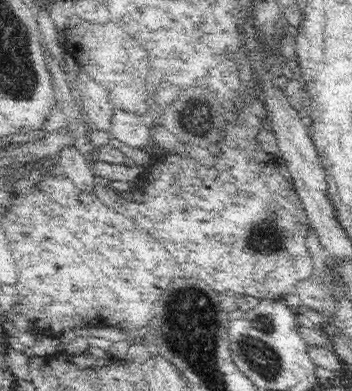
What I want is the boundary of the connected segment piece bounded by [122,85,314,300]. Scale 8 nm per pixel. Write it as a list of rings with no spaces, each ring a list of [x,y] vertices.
[[[250,86],[248,92],[245,94],[244,107],[238,116],[241,122],[238,126],[231,124],[226,128],[225,136],[218,143],[221,147],[221,152],[215,158],[214,165],[207,167],[196,162],[192,157],[180,157],[177,154],[169,154],[158,157],[151,165],[148,165],[147,172],[136,180],[137,189],[142,194],[142,202],[129,202],[126,208],[122,208],[122,212],[131,217],[144,230],[150,232],[158,241],[162,242],[170,253],[174,254],[174,258],[178,263],[182,264],[185,276],[190,279],[201,280],[205,282],[214,290],[223,296],[233,296],[235,294],[246,294],[246,296],[254,296],[257,299],[279,299],[285,294],[296,292],[296,284],[300,280],[314,277],[314,256],[310,254],[310,250],[306,247],[306,233],[308,229],[308,218],[305,208],[297,195],[297,191],[293,189],[291,184],[282,176],[277,170],[274,161],[274,156],[266,153],[259,143],[256,141],[257,134],[266,126],[265,112],[261,107],[260,98],[255,92],[254,86]]]

